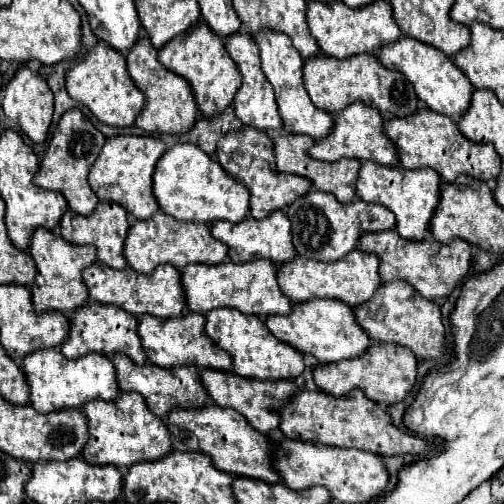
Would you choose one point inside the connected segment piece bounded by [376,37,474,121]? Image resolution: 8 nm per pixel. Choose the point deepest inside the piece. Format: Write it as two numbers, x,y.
438,82

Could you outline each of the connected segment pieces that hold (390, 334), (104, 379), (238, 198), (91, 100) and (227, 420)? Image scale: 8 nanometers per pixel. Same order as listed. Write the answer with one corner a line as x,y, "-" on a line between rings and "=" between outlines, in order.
402,281
382,283
372,299
352,311
356,323
360,323
372,343
404,345
416,355
416,359
440,359
444,355
444,325
440,307
434,301
422,299
422,295
414,293
414,289
=
40,349
22,361
22,371
30,387
30,405
38,413
58,411
62,407
82,407
86,401
114,401
120,395
114,365
106,355
90,353
80,359
66,359
58,349
=
176,143
174,147
166,149
162,159
158,159
152,179
152,191
158,207
178,221
198,221
210,225
216,219
224,219
238,223
246,217
250,207
248,189
228,177
218,161
210,159
196,145
188,143
=
106,43
94,45
80,63
66,71
66,91
74,101
88,107
98,121
112,127
132,125
144,107
144,95
134,83
130,83
124,57
116,49
106,47
=
210,403
210,407
202,407
202,411
170,411
166,427
174,451
198,451
208,455
214,467
224,473
246,475
250,479
262,479
264,483
280,483
280,477
272,467
272,443
266,435
254,431
246,417
234,409

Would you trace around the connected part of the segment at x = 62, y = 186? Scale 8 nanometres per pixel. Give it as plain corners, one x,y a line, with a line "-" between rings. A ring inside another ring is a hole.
80,109
66,111
52,133
52,139
48,143
44,157
40,159
40,169
38,169
38,175
34,177
34,183
42,189
62,193
70,211
78,215
90,215
98,205
98,197
92,193
86,177
98,153
102,151
104,143
106,143
106,137
92,125
88,117
82,115

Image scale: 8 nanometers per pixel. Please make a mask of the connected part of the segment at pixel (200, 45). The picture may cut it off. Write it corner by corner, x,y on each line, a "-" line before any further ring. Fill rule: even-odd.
198,23
196,27
188,29
186,33
174,37
170,43
166,43
158,51
158,61
172,73
188,79
190,89
194,93
194,99
198,103
198,111
204,117
218,117
234,99
242,75
238,75
238,67
234,67
234,61
230,55
226,55
224,43
218,35
206,27
206,23
-
234,71
234,75
232,75

